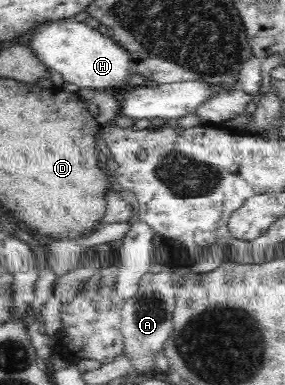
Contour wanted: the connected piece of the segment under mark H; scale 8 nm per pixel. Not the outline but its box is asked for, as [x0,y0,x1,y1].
[29,18,135,91]

